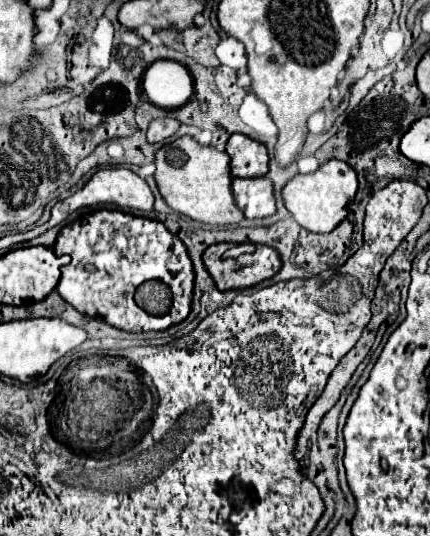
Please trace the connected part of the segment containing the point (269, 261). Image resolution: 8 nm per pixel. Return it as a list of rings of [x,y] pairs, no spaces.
[[[213,244],[203,252],[203,264],[219,290],[245,290],[281,270],[281,258],[275,248],[255,246],[255,252],[237,258],[227,256],[233,244]]]

